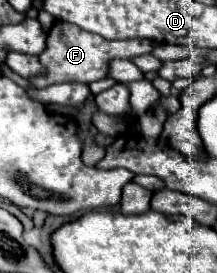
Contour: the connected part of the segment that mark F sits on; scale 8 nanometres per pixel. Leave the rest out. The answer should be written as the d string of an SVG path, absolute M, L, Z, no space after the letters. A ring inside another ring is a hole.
M54 22L54 26L48 30L46 48L38 56L42 68L46 68L46 76L34 76L34 80L28 80L34 88L48 88L52 84L64 84L64 82L82 82L90 84L94 80L106 78L106 72L110 68L110 60L132 60L134 56L150 54L158 46L152 40L106 40L98 34L90 34L74 24L68 22Z

